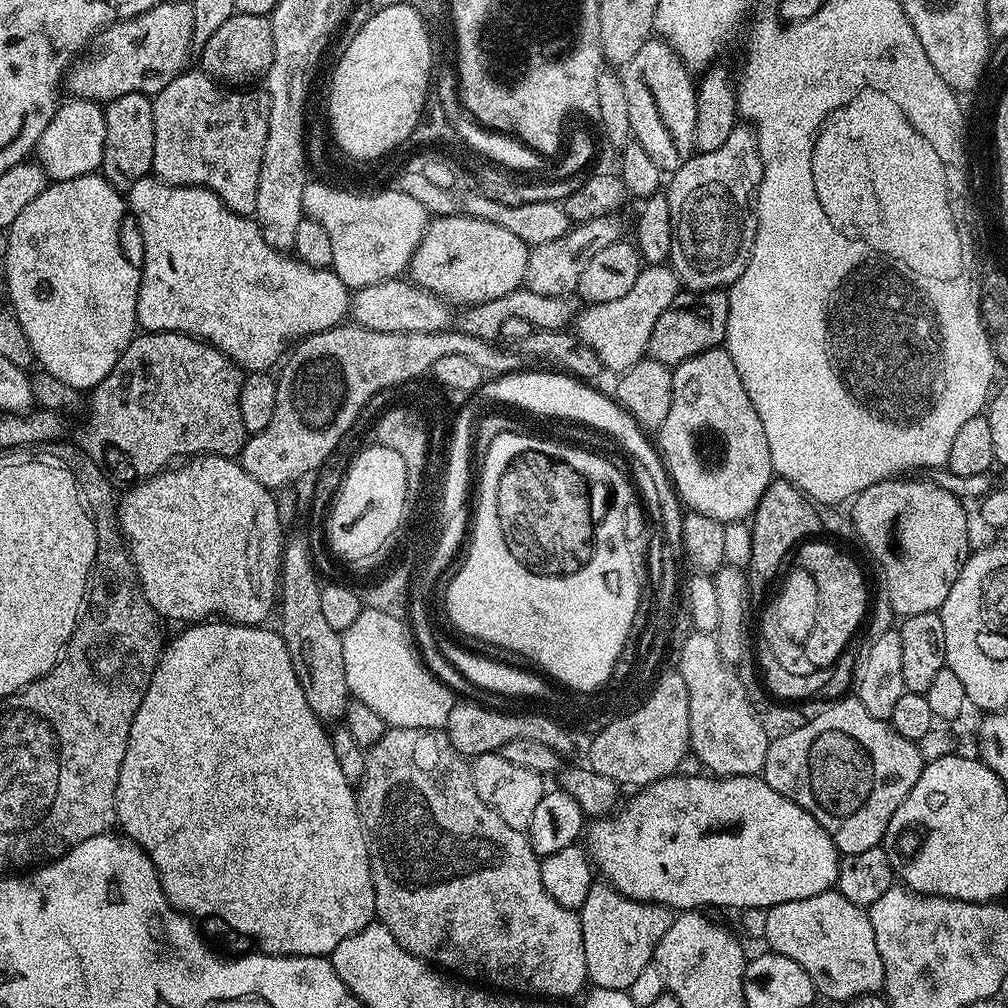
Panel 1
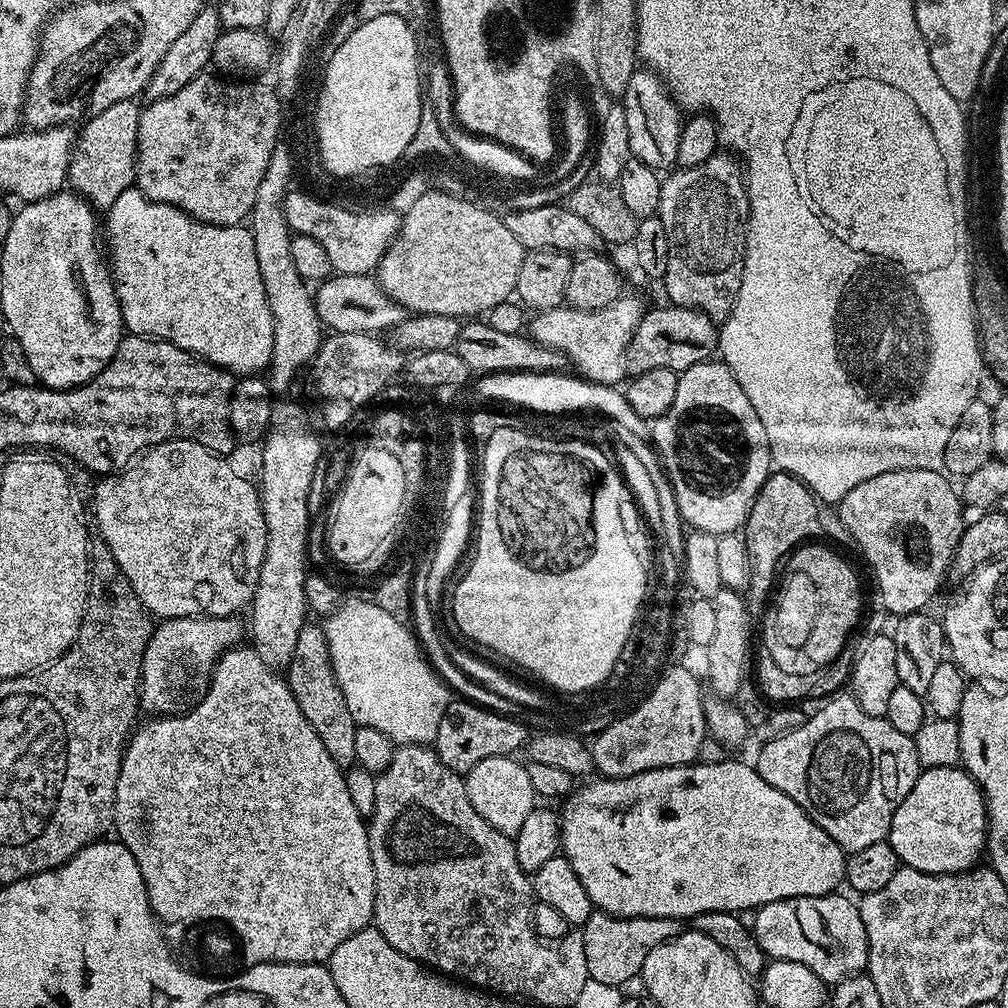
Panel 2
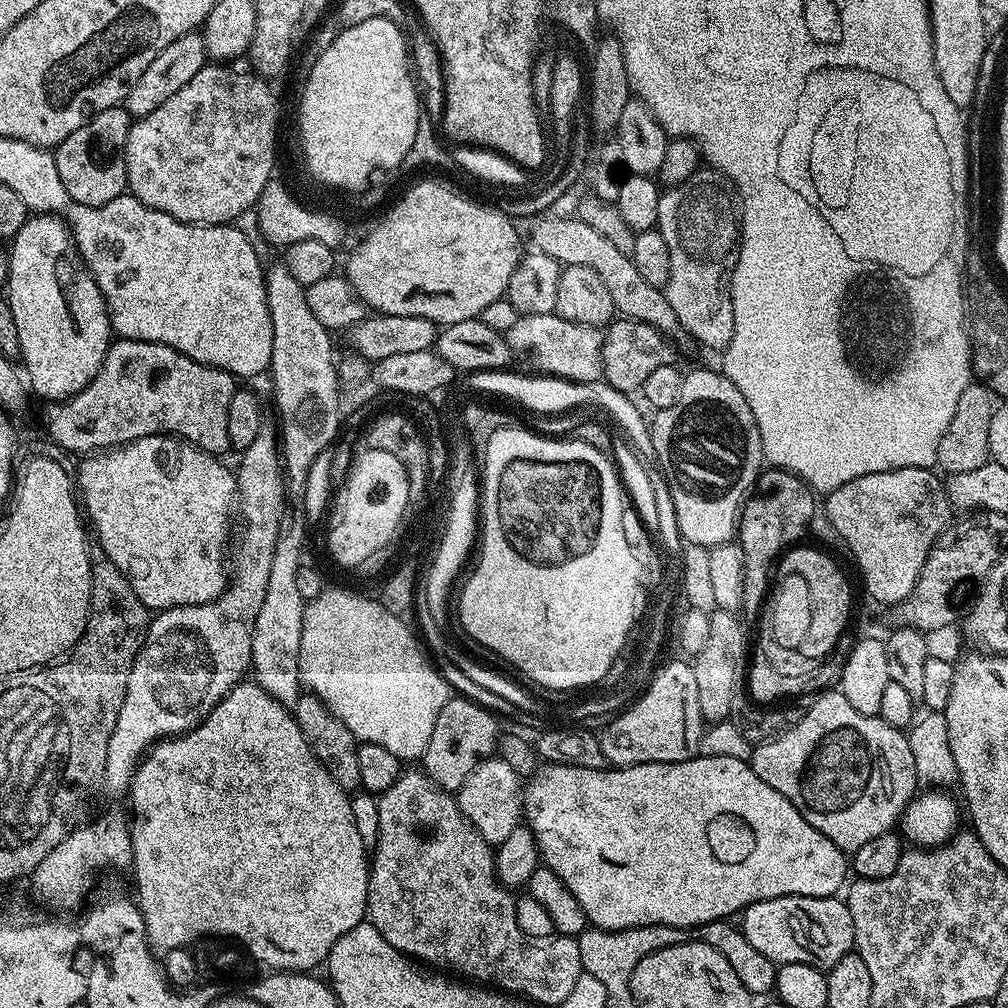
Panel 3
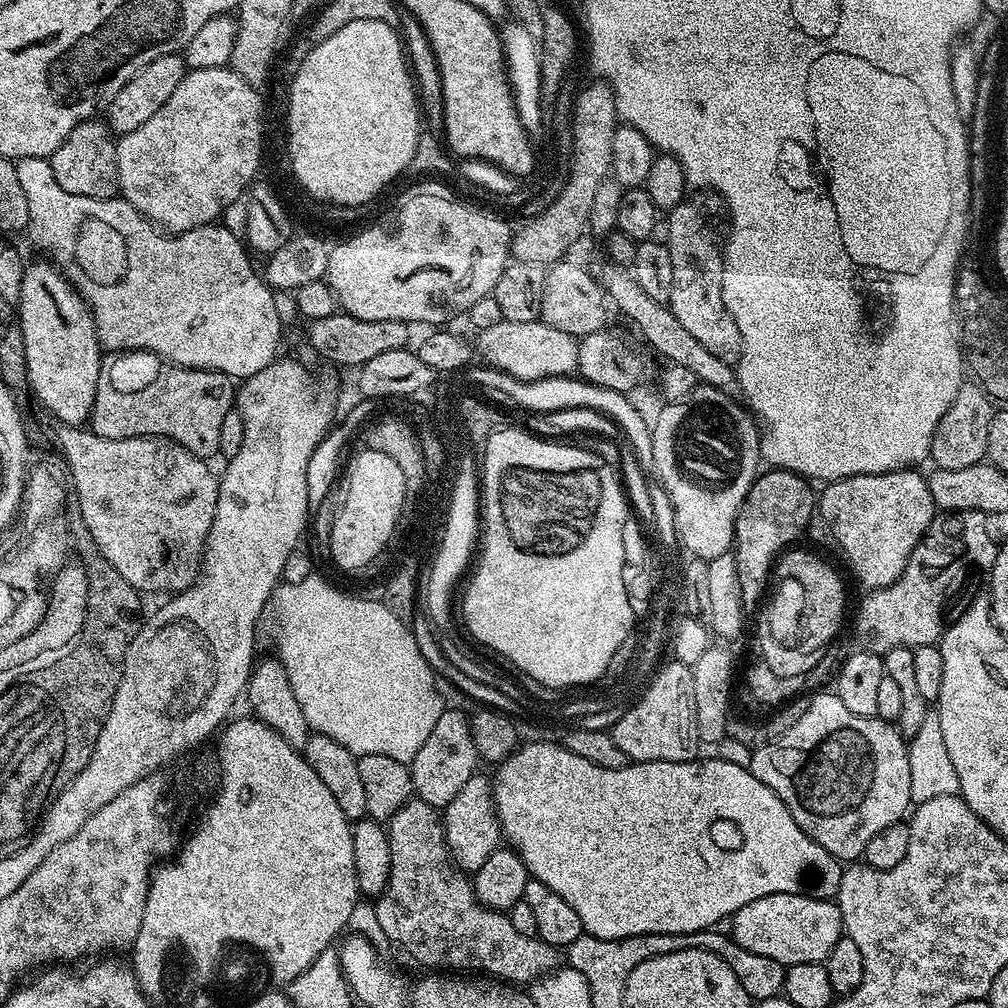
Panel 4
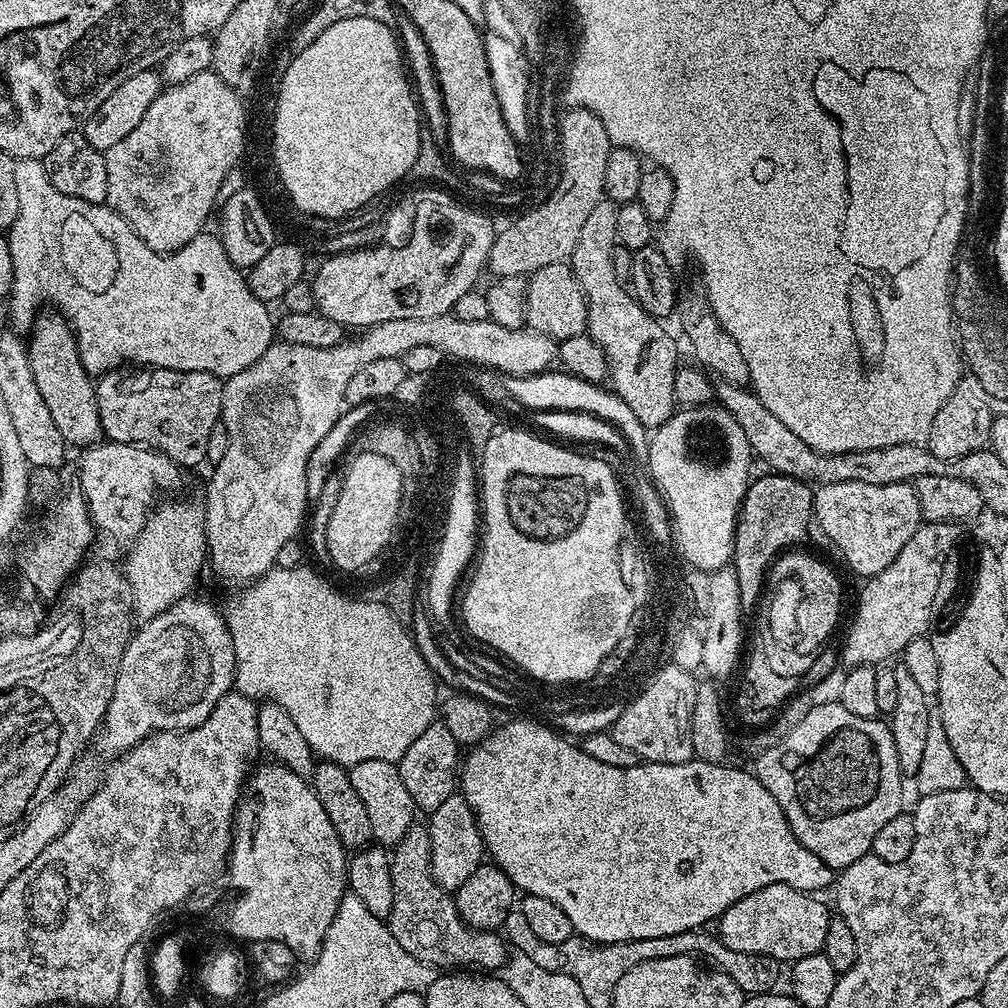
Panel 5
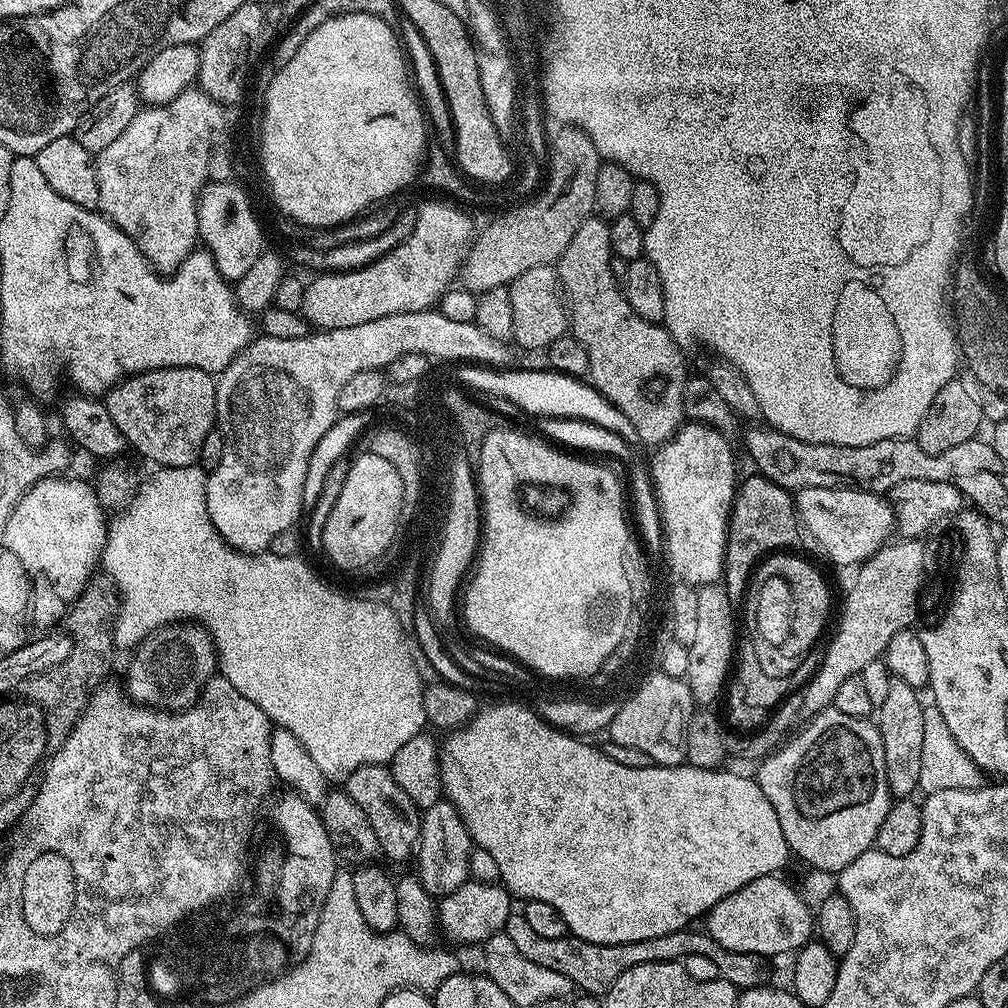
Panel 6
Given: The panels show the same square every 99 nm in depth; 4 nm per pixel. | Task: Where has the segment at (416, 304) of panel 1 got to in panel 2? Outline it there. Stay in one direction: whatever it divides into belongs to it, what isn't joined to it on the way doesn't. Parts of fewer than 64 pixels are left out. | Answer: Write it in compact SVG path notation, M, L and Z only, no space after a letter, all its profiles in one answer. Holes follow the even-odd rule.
M359 272L358 274L332 274L328 279L319 281L314 299L321 325L329 333L366 332L384 334L398 326L406 317L406 309L394 302L380 288L375 275Z

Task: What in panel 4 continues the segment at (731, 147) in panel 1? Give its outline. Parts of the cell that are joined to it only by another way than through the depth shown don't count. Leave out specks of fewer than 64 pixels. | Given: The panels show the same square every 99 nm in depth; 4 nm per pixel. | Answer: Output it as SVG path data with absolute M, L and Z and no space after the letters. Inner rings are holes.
M696 194L693 200L692 197L685 199L684 203L667 213L666 243L670 262L674 266L674 286L667 305L672 309L674 318L678 318L683 328L697 342L702 342L714 358L722 358L722 362L735 365L742 354L742 330L738 330L734 318L724 308L722 298L722 228L720 232L719 212L721 216L721 205L711 195Z

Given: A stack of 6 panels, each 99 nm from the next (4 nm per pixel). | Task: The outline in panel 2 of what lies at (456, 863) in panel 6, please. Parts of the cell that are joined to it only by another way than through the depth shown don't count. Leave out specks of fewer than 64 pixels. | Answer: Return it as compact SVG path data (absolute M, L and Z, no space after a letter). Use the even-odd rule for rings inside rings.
M515 755L491 756L482 758L478 766L474 766L464 776L466 794L470 798L470 806L494 826L502 834L515 838L518 830L522 830L522 822L526 822L526 814L537 807L538 797L534 790L534 782L530 782L527 767L516 761Z

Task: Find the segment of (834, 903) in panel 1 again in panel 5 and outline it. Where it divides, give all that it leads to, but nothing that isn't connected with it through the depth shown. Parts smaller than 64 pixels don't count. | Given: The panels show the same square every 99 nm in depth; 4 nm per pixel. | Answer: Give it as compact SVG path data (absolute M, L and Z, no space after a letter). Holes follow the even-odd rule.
M789 884L766 886L746 894L718 918L718 935L730 950L766 954L781 962L795 962L823 949L830 913L815 895L799 892Z

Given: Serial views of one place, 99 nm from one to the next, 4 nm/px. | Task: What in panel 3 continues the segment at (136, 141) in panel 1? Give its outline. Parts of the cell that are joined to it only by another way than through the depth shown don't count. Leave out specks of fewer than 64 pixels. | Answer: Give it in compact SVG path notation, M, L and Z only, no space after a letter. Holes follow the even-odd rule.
M123 106L107 108L90 119L74 134L67 136L56 145L54 155L58 166L58 178L66 186L66 194L74 202L91 208L101 208L103 204L114 202L114 198L125 195L128 186L124 147L128 129L134 123L133 117Z

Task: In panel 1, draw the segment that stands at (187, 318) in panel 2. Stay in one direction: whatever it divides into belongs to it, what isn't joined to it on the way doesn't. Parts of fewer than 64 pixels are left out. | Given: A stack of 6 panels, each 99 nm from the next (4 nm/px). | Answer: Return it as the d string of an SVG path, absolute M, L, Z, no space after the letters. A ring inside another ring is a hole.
M149 174L138 178L138 182L134 182L131 188L127 189L126 204L130 209L131 219L132 216L136 219L136 224L140 227L140 236L144 239L144 264L142 263L136 307L136 322L144 332L181 332L187 336L195 336L198 340L207 340L222 354L232 359L245 373L250 373L275 369L293 342L345 323L350 312L350 290L335 272L326 268L306 266L306 262L297 260L295 255L285 254L281 249L272 248L252 216L240 216L234 210L230 210L221 202L218 194L214 194L210 189L191 188L188 184L167 184L164 180L158 180Z

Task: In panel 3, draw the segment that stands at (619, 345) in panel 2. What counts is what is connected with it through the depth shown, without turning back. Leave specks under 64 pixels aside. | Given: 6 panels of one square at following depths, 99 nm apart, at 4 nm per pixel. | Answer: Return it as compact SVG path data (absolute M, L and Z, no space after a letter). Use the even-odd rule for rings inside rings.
M553 313L520 316L510 326L506 339L513 353L529 356L541 373L564 377L578 383L594 383L602 376L602 353L604 341L600 328L591 328Z

